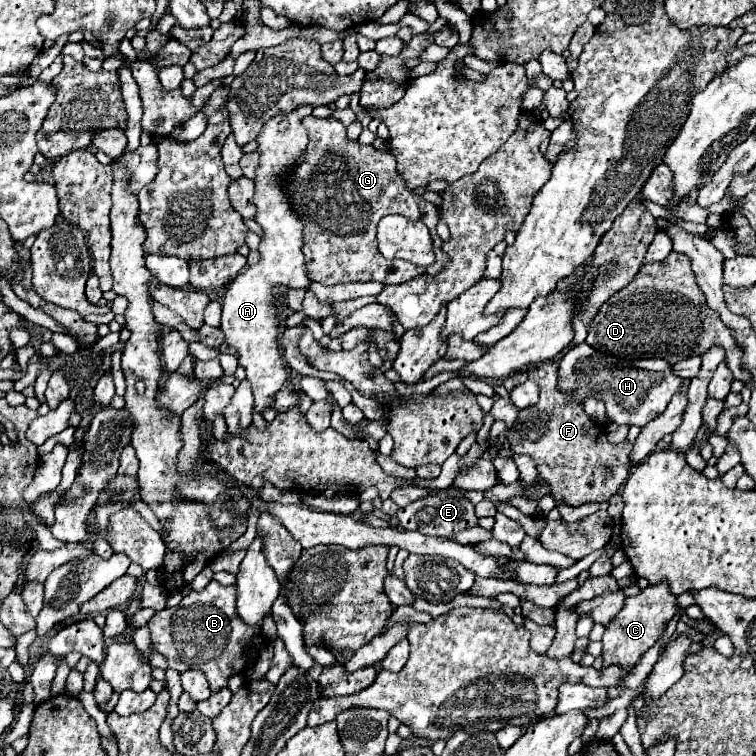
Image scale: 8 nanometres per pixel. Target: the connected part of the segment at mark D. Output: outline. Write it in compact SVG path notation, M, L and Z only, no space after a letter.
M670 253L660 263L642 265L638 275L602 305L596 319L590 323L586 343L596 351L620 359L660 357L672 365L720 345L726 349L726 361L734 377L740 381L746 379L740 367L742 349L736 347L732 333L722 327L720 315L708 307L694 271L690 269L690 259L682 253Z

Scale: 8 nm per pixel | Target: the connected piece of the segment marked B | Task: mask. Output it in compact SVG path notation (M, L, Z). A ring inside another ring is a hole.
M210 581L202 593L188 593L176 607L162 609L150 623L152 643L158 653L168 659L168 667L184 673L188 669L204 671L212 693L224 689L232 675L240 675L255 663L260 650L254 648L261 629L246 627L236 611L236 587L224 587Z

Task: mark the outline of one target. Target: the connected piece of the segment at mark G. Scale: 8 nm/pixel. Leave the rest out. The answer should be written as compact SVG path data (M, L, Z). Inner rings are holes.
M306 117L304 127L308 129L310 143L304 155L304 163L298 165L298 169L290 177L288 193L292 195L292 203L300 219L304 221L304 245L302 252L306 261L306 269L310 273L312 281L324 283L324 285L338 285L338 283L352 283L352 281L380 281L384 285L400 285L416 275L430 273L436 275L442 269L448 267L448 255L442 251L442 239L436 233L436 223L440 219L438 207L428 203L422 195L414 193L412 189L402 183L402 177L398 177L394 157L386 151L378 151L372 145L362 145L358 141L350 141L346 137L346 129L338 119L316 119L316 117ZM398 213L408 219L418 219L424 221L430 229L432 235L433 251L436 253L436 261L430 267L412 265L403 259L384 259L380 257L380 251L376 247L376 227L378 221L384 215Z

